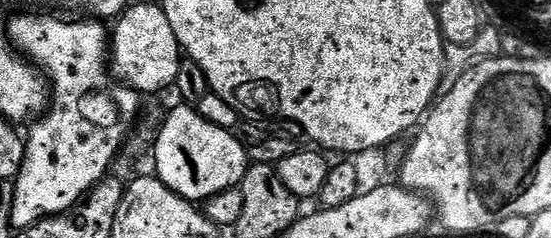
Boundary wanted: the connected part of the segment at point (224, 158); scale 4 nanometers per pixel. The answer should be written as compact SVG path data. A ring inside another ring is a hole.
M180 107L175 109L166 120L164 117L157 133L157 143L151 149L151 157L153 156L154 162L157 163L157 169L155 169L157 179L163 181L171 191L182 196L184 200L194 202L204 202L223 190L238 187L251 161L247 158L236 135L228 128L220 128L207 122L207 118L198 114L196 107Z

